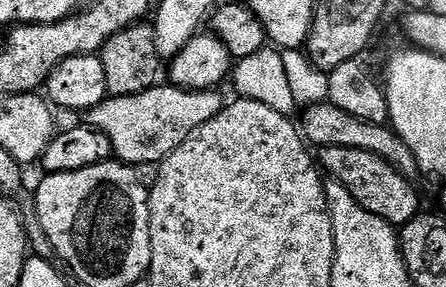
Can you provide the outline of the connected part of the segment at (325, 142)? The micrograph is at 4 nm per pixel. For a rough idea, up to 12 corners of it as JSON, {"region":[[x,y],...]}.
{"region":[[328,102],[300,116],[318,149],[362,148],[418,175],[413,152],[389,124],[363,122]]}

